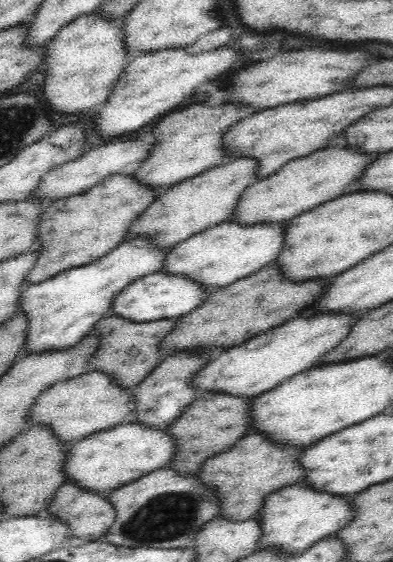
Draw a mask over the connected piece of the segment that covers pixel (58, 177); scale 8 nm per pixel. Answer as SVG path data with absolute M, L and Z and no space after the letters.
M130 139L130 141L115 141L108 142L103 146L90 147L84 154L75 160L63 163L56 169L45 175L32 197L39 199L48 199L56 201L56 199L66 199L70 195L78 195L88 191L94 187L102 179L114 174L133 174L138 171L138 167L152 155L154 142L150 143L142 139Z

